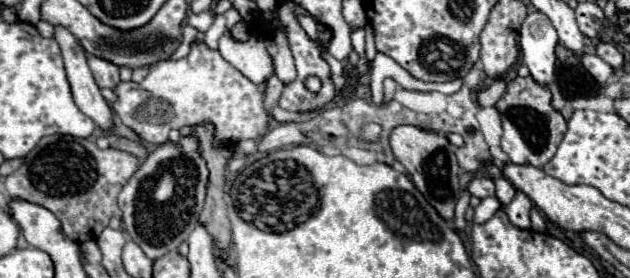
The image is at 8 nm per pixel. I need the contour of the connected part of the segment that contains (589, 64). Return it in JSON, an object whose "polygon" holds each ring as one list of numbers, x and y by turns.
{"polygon":[[585,53,579,59,581,59,583,67,595,77,595,81,601,83,601,85,605,85,605,81,613,73,613,67,609,63,605,63,601,57,597,57,597,53]]}

